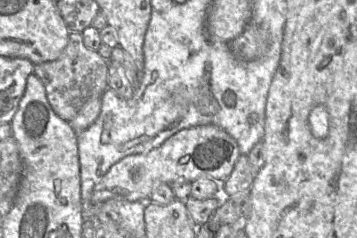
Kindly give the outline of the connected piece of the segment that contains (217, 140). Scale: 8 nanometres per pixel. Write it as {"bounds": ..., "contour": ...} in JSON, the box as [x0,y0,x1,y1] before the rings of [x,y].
{"bounds":[93,124,240,204],"contour":[[[207,124],[182,129],[161,146],[144,154],[129,155],[115,163],[93,190],[93,204],[108,200],[148,202],[156,182],[171,184],[179,178],[193,182],[200,177],[210,177],[223,183],[232,173],[240,156],[238,145],[225,130]]]}

